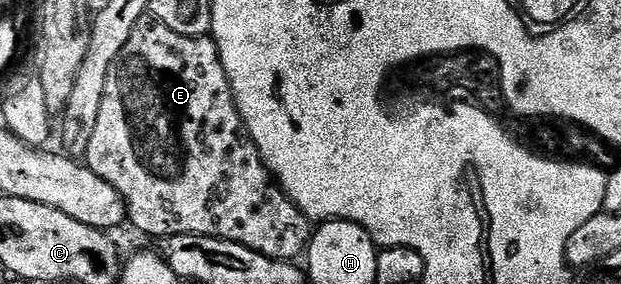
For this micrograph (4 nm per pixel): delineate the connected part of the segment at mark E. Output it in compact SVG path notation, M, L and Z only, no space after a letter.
M143 18L124 42L124 48L108 66L108 74L104 82L104 98L100 102L100 118L96 118L96 131L92 133L92 142L88 142L88 150L84 157L87 168L91 168L108 186L118 191L123 203L126 204L126 215L129 223L135 224L146 236L207 236L208 238L220 238L231 240L240 246L248 246L248 250L256 250L268 258L277 260L297 261L307 250L312 235L311 221L307 220L304 213L298 209L286 197L285 192L276 183L273 176L266 168L266 163L260 158L252 138L246 132L242 119L238 113L238 107L234 101L234 95L228 82L228 74L224 74L224 66L218 57L218 47L214 45L210 36L200 38L184 38L168 26L156 22L152 18Z

